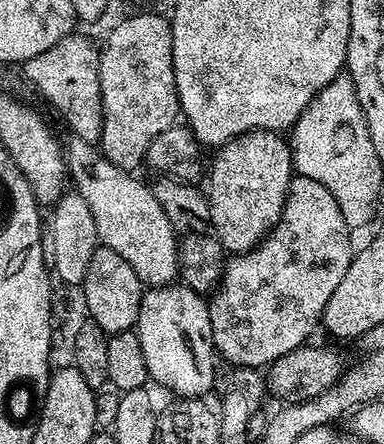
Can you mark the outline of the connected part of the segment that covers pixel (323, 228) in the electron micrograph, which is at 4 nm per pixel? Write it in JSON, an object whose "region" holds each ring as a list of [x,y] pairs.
{"region":[[[294,176],[289,183],[281,217],[269,230],[269,236],[256,249],[228,258],[221,284],[208,302],[214,350],[233,365],[267,367],[275,359],[287,355],[287,351],[306,344],[313,324],[316,321],[318,324],[325,310],[331,291],[335,291],[353,259],[355,245],[349,242],[349,236],[350,227],[343,219],[343,211],[339,211],[339,203],[335,203],[335,195],[331,195],[323,183],[315,183],[315,179]]]}

